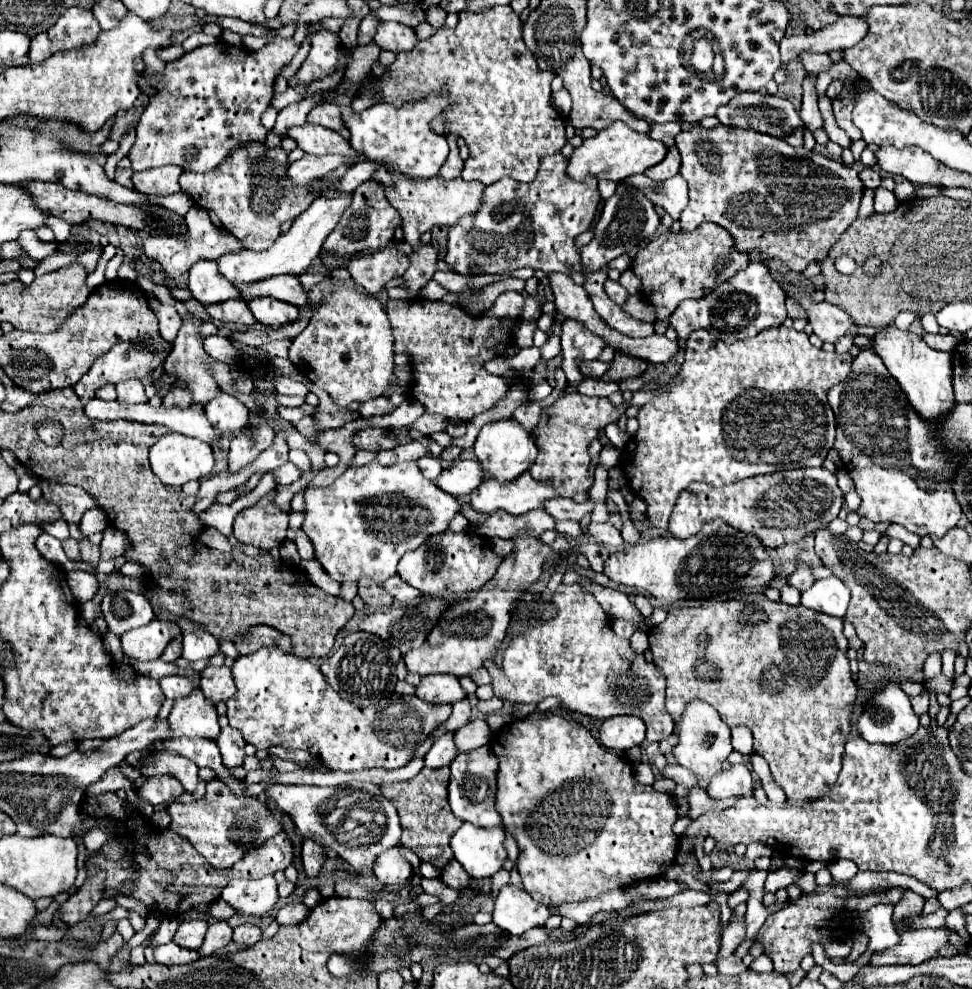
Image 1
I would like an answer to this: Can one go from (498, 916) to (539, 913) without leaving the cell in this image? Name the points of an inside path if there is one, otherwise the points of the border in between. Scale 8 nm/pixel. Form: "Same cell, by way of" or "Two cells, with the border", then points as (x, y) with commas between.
Same cell, by way of (519, 917)

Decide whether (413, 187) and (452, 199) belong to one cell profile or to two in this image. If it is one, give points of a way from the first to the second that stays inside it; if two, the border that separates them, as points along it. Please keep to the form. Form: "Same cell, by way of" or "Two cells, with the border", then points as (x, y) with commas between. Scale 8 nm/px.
Same cell, by way of (432, 193)

